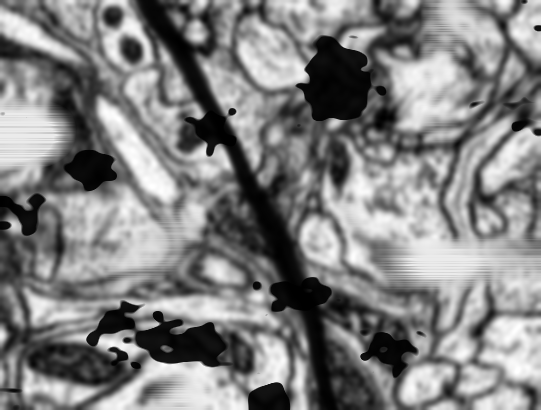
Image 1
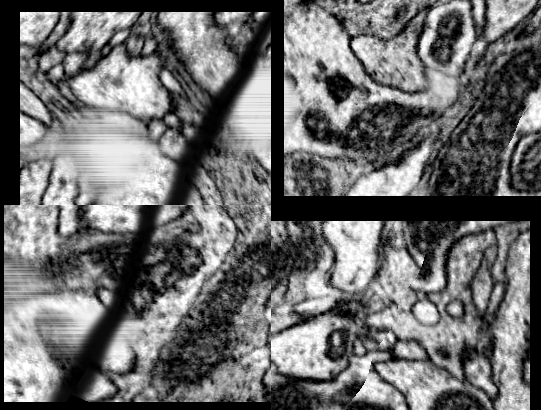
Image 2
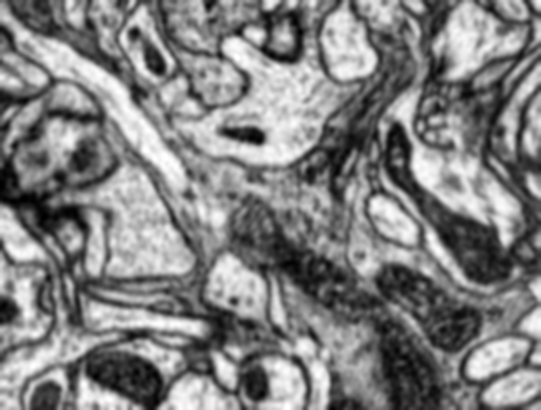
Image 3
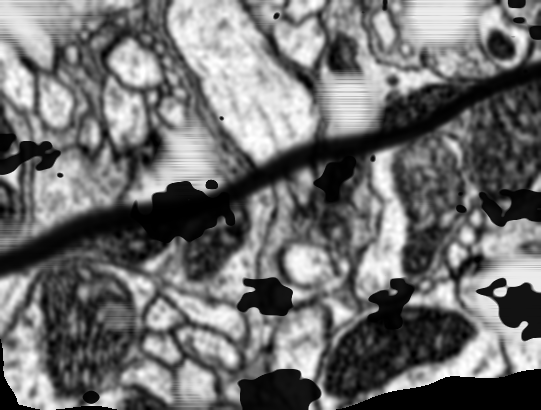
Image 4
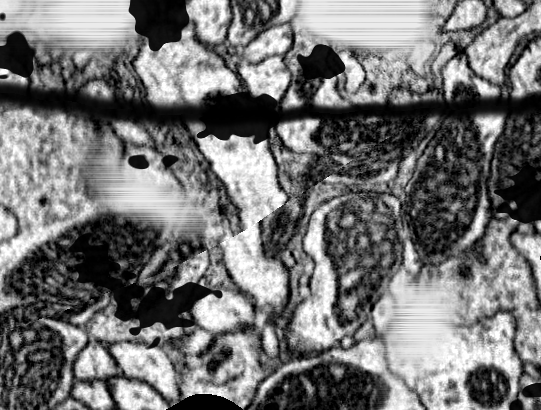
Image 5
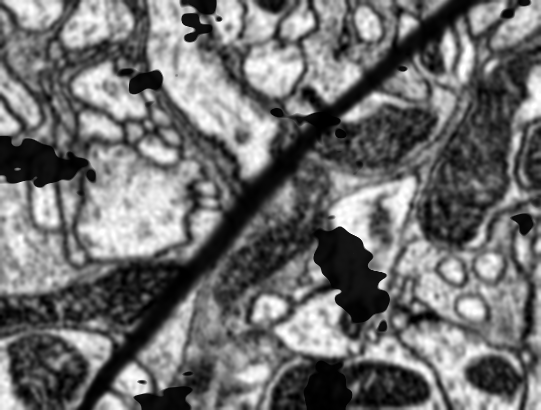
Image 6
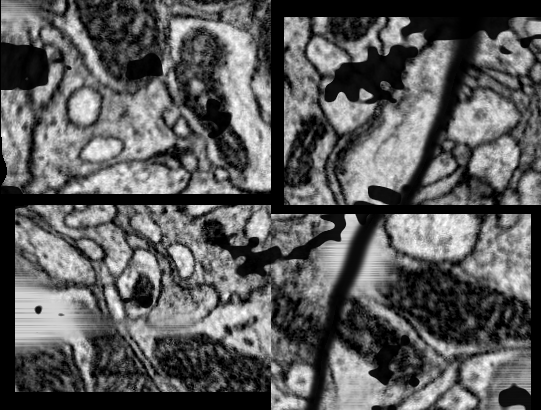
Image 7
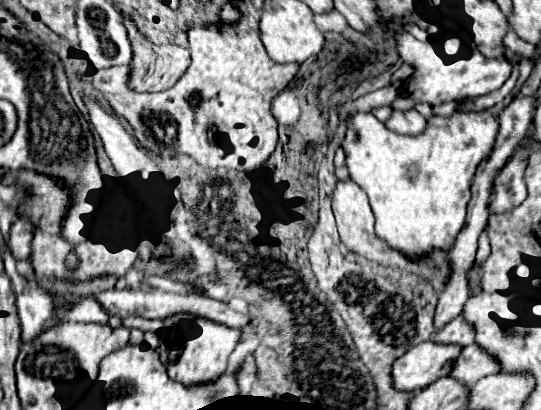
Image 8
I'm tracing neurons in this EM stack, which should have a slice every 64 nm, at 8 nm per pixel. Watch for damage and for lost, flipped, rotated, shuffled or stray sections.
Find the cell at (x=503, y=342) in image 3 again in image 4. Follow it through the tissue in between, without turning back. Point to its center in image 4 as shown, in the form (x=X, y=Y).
(x=210, y=349)

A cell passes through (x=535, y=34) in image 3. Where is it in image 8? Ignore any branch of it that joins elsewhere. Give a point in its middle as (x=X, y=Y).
(x=515, y=45)

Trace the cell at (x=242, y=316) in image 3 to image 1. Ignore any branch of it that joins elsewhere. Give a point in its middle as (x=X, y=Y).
(x=221, y=270)

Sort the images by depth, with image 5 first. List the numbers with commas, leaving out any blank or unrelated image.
5, 4, 7, 6, 2, 8, 1, 3

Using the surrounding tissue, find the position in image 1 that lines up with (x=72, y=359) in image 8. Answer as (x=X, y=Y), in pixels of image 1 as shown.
(x=87, y=357)

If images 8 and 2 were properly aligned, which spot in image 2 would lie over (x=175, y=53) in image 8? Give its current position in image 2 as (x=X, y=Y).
(x=363, y=41)

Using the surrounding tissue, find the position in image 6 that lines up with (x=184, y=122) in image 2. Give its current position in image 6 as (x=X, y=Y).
(x=166, y=134)

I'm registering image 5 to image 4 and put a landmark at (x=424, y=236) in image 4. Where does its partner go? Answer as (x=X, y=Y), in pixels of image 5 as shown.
(x=355, y=290)

